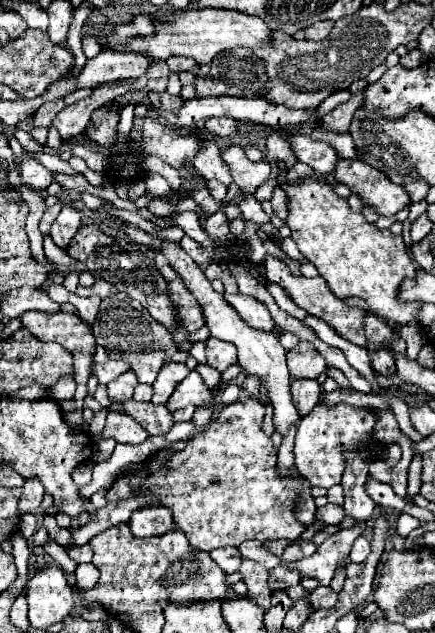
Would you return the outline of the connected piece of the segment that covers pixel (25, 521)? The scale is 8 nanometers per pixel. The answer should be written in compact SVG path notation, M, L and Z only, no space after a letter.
M22 514L20 517L19 530L21 534L31 540L37 531L37 520L33 514Z

